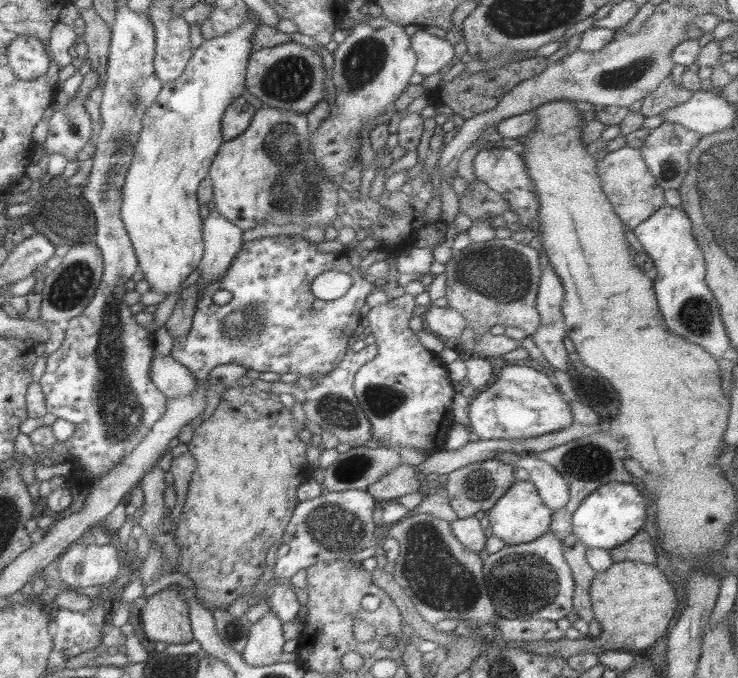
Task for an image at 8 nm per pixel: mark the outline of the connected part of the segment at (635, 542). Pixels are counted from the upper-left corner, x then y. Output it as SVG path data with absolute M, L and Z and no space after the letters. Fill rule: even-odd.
M645 530L638 532L632 539L609 550L614 562L634 560L644 564L656 564L656 550L653 539Z

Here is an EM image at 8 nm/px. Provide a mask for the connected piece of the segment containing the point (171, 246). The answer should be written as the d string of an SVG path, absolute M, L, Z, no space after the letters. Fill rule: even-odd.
M253 14L249 20L245 20L243 24L237 26L234 30L229 30L228 34L219 36L218 38L204 39L201 46L196 50L193 50L192 59L188 62L184 73L182 73L179 78L176 78L176 80L164 83L160 94L158 94L158 98L156 98L156 102L146 110L140 138L138 138L138 142L134 145L132 164L128 169L124 188L122 188L124 196L121 208L121 219L130 235L131 243L133 244L138 259L139 270L142 270L144 279L150 285L150 290L154 290L154 292L170 294L171 292L180 290L182 288L182 282L184 282L192 272L199 268L200 261L202 260L205 251L205 242L203 239L203 219L200 215L201 205L198 202L197 191L203 178L209 174L210 165L214 162L218 149L221 147L221 144L225 142L222 133L222 118L224 118L224 112L226 112L225 110L228 109L228 106L231 106L232 102L242 97L244 91L247 90L246 73L248 70L248 60L254 52L252 51L251 34L258 25L262 25L260 23L260 18L256 14Z

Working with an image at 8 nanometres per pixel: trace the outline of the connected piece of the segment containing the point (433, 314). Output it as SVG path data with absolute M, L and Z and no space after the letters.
M432 303L426 311L425 328L430 333L441 337L449 345L460 344L460 336L468 327L467 320L450 307L438 307Z

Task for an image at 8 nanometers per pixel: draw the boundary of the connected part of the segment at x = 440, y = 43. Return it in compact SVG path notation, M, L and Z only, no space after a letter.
M426 28L411 36L411 45L417 56L415 72L424 77L440 72L454 58L454 46L447 40L430 34Z

